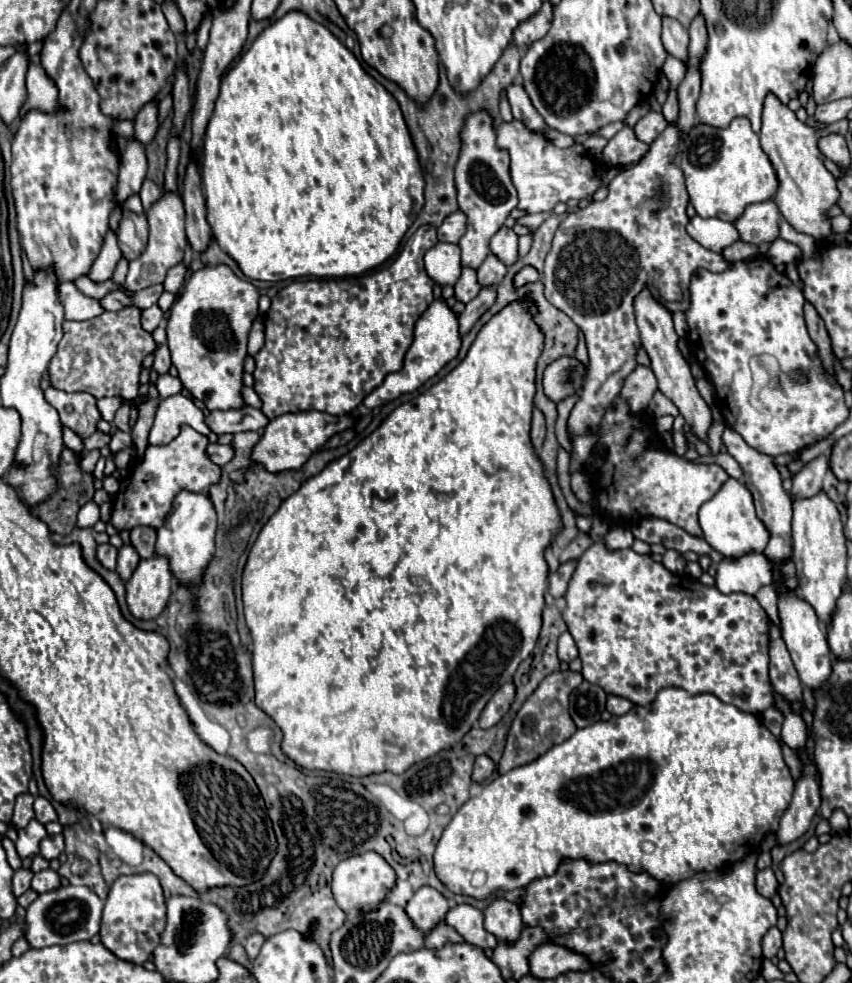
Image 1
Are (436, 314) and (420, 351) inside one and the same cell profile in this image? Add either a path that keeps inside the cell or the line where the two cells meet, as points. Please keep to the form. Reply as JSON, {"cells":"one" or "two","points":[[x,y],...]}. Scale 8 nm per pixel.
{"cells":"one","points":[[427,341]]}

